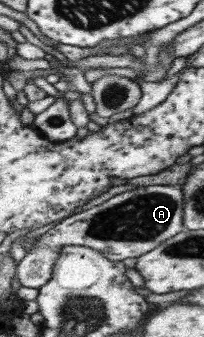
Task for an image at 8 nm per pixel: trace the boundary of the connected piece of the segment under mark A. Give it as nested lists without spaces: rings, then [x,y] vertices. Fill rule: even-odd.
[[[149,185],[115,194],[101,204],[71,214],[36,238],[36,243],[16,265],[21,287],[39,289],[51,277],[52,264],[63,245],[80,245],[100,251],[109,261],[139,257],[184,230],[183,198],[179,186]]]

